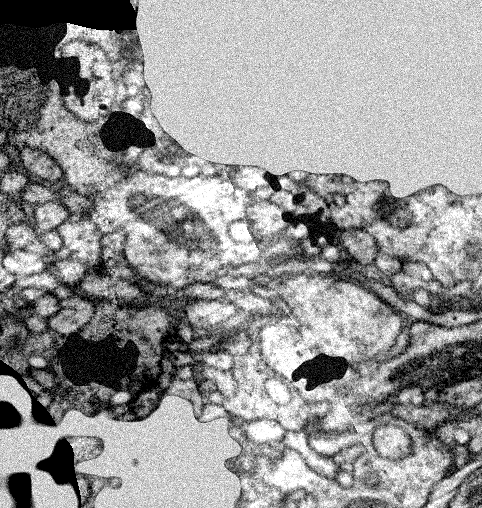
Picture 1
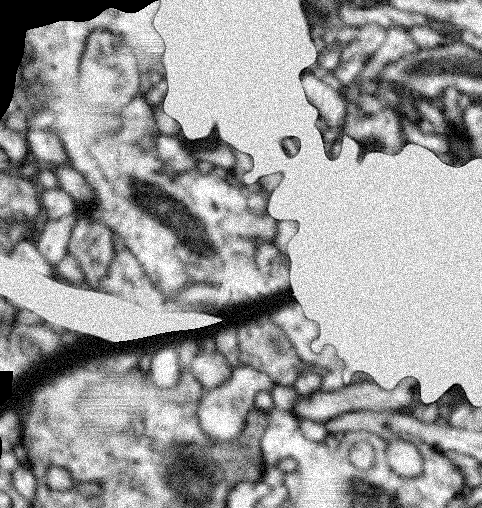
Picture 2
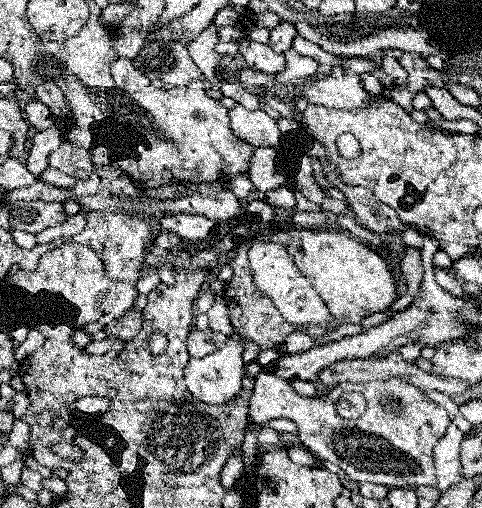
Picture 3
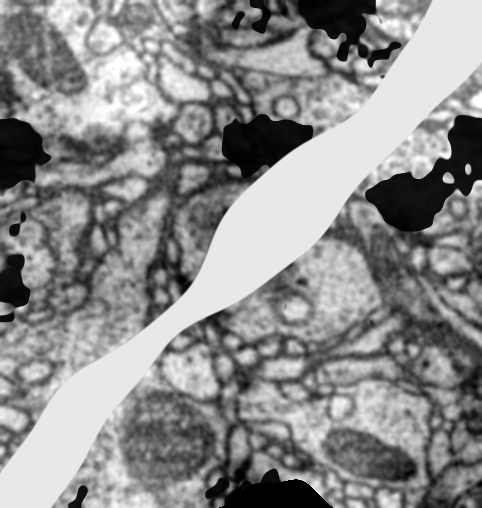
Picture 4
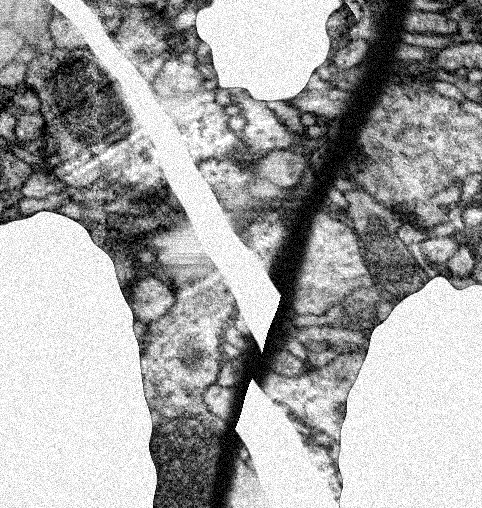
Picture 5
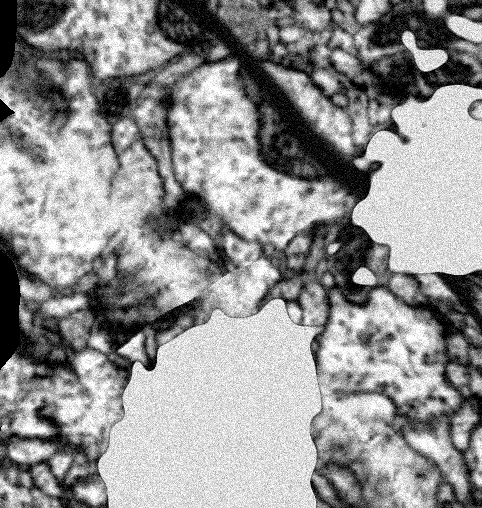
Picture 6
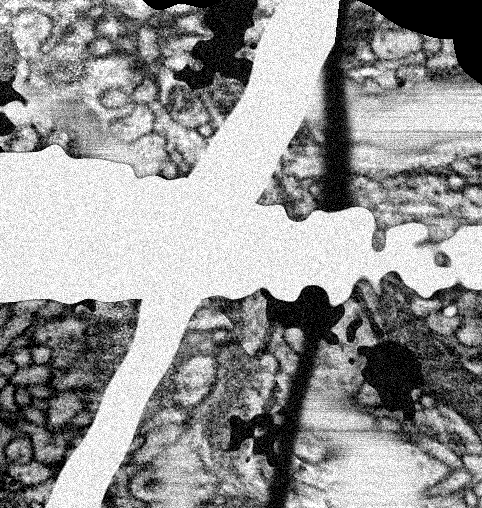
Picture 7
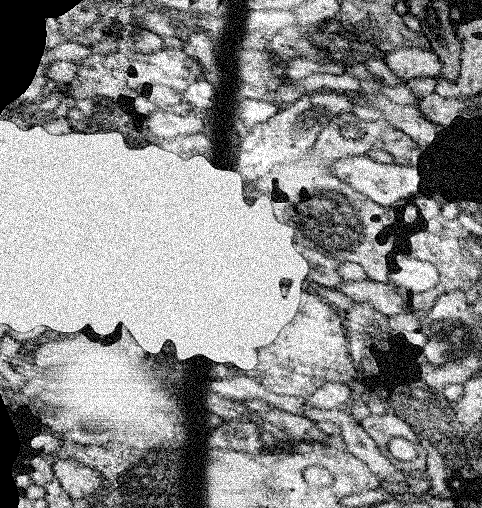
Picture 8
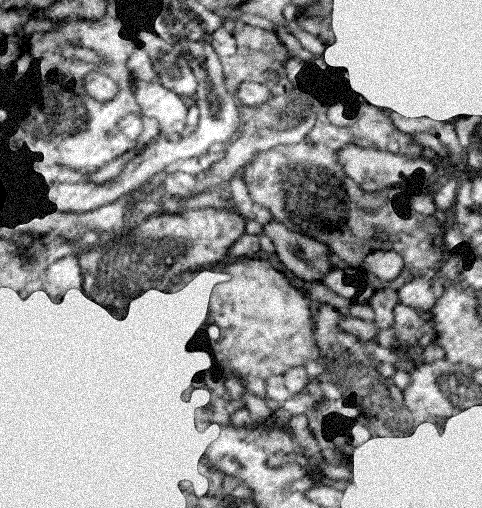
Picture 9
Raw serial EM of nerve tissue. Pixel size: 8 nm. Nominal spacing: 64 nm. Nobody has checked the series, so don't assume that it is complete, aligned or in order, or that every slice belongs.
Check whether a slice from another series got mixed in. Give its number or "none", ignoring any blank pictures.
6

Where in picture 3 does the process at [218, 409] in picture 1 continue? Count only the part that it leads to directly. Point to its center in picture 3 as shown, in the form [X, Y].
[203, 342]

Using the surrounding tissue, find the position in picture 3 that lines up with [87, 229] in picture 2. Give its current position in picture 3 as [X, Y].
[74, 144]

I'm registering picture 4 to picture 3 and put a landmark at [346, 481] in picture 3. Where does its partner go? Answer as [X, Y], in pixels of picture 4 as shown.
[336, 483]

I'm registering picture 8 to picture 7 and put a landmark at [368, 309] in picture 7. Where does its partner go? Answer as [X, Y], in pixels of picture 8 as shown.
[346, 319]

